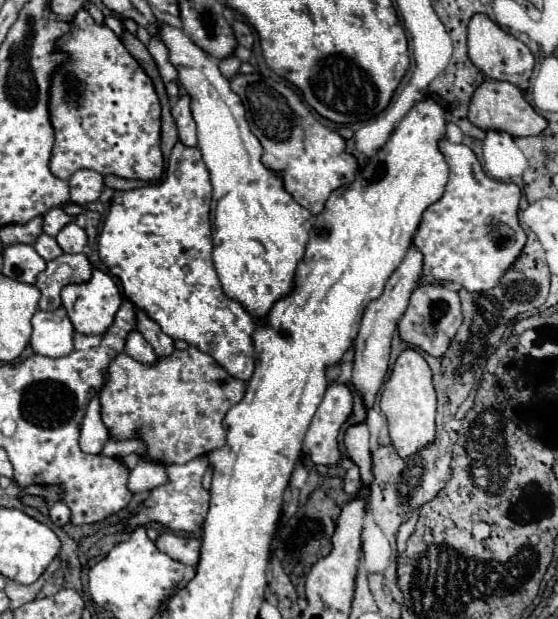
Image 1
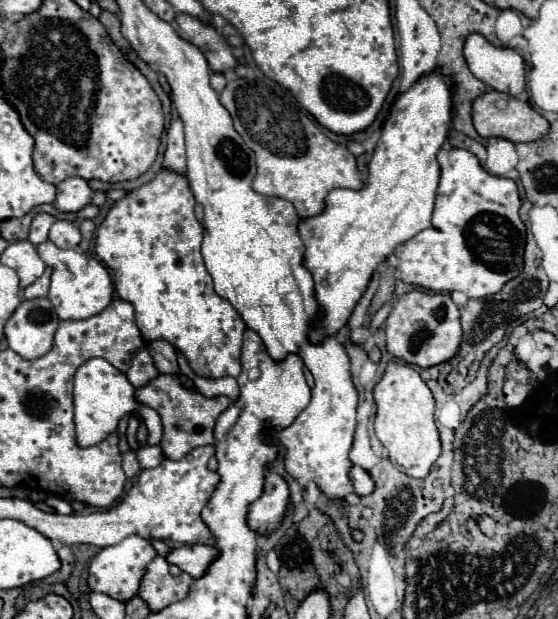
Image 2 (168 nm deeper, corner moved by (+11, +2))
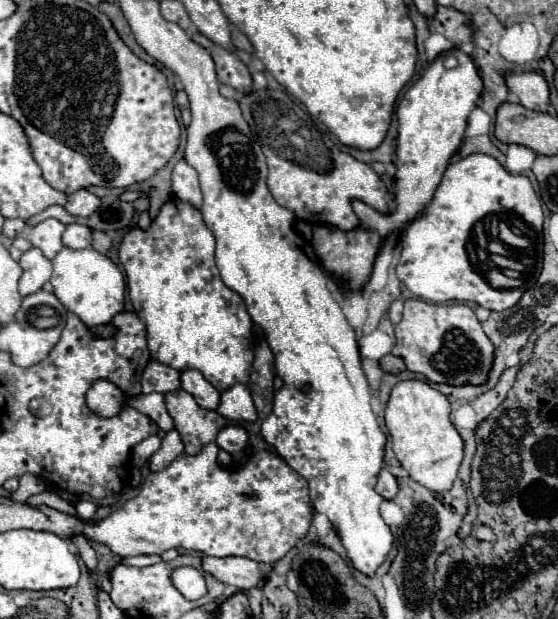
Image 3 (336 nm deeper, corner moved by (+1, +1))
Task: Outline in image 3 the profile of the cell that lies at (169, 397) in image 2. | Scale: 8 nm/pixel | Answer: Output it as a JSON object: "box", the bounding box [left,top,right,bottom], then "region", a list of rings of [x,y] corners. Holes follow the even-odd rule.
{"box":[166,389,226,453],"region":[[[184,389],[166,393],[166,403],[168,403],[168,413],[174,419],[174,427],[182,435],[186,453],[196,453],[202,449],[202,445],[212,443],[218,431],[226,425],[226,419],[218,411],[208,411],[198,407],[194,397]]]}

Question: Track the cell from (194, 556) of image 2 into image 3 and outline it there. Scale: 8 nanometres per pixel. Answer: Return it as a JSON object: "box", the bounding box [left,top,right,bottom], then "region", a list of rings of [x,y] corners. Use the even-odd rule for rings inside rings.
{"box":[202,557,266,591],"region":[[[204,557],[202,565],[208,573],[218,577],[218,581],[234,585],[240,591],[258,587],[258,583],[266,579],[266,573],[258,567],[258,563],[246,557]]]}

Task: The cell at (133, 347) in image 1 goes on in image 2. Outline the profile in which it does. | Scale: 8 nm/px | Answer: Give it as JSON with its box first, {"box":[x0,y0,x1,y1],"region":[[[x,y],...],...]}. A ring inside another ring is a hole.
{"box":[126,346,158,388],"region":[[[142,346],[142,348],[136,352],[136,356],[132,358],[126,376],[128,376],[128,380],[130,380],[136,388],[138,388],[138,386],[144,386],[146,382],[150,382],[152,378],[158,376],[158,370],[156,370],[156,366],[154,366],[154,362],[152,362],[152,356],[148,354],[148,350],[146,350],[144,346]]]}

